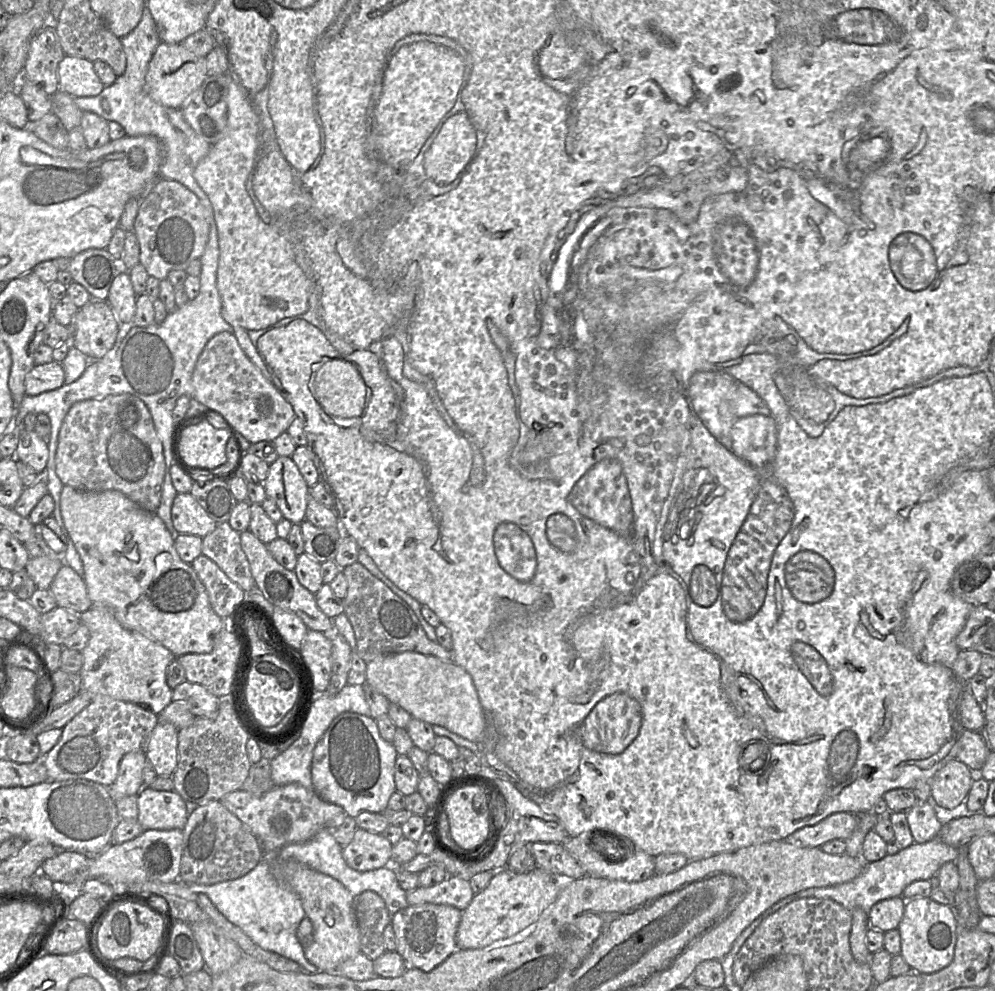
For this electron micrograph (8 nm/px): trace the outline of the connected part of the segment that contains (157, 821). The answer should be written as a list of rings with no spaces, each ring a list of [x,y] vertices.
[[[144,786],[137,794],[137,821],[144,830],[183,829],[188,814],[186,801],[174,790],[159,791]]]

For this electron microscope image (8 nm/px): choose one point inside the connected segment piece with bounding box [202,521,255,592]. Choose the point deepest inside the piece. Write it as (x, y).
(223, 545)

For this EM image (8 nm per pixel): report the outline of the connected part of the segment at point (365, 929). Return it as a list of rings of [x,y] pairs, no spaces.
[[[371,890],[355,896],[354,911],[360,930],[361,953],[374,961],[386,951],[383,932],[391,924],[392,915],[383,898]]]

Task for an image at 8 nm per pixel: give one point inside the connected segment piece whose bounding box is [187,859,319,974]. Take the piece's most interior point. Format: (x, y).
(269, 912)

